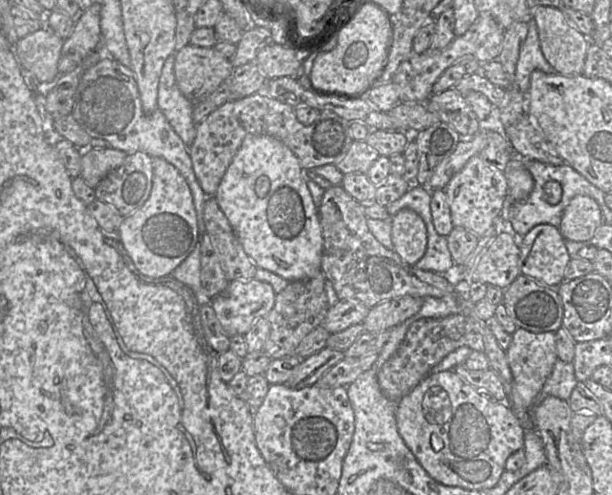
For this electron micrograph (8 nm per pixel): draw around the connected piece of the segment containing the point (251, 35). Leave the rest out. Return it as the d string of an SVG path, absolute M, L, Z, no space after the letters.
M255 25L245 31L236 45L236 52L230 60L233 68L255 62L261 49L273 43L270 29L264 25Z

